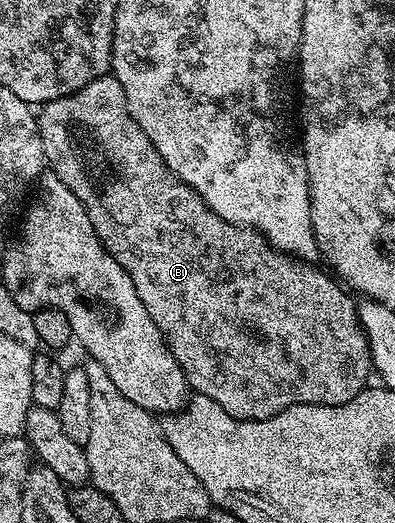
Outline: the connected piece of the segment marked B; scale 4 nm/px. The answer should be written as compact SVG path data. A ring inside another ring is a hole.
M102 75L96 81L88 81L84 89L41 104L36 118L47 164L52 168L53 174L57 175L60 181L64 181L64 185L68 185L68 189L72 189L76 197L80 197L99 241L106 252L124 268L128 277L132 277L132 285L136 285L136 293L140 293L140 301L144 301L148 317L156 321L167 347L186 374L187 384L197 394L216 401L216 405L220 405L220 409L224 409L224 413L234 419L267 419L297 403L311 403L321 407L344 405L352 401L352 397L366 390L372 379L370 346L362 331L362 322L358 320L355 300L350 300L351 294L347 288L325 270L317 271L313 262L277 251L258 231L250 227L237 227L235 223L224 221L187 183L177 179L152 145L152 141L148 141L144 129L140 129L140 125L132 117L124 89L115 75Z

